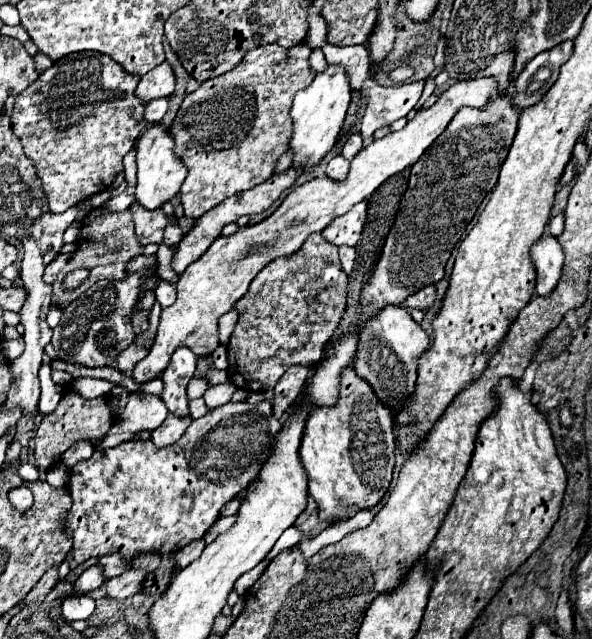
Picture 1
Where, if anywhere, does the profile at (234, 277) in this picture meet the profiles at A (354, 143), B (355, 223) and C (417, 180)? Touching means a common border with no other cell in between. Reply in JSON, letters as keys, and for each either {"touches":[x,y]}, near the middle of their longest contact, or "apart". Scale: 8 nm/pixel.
{"A":{"touches":[356,153]},"B":{"touches":[342,213]},"C":{"touches":[450,121]}}

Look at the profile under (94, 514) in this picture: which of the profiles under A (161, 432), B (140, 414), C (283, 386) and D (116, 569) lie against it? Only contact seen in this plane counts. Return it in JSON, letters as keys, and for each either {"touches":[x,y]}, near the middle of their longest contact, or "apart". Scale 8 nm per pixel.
{"A":{"touches":[172,443]},"B":{"touches":[114,445]},"C":{"touches":[273,414]},"D":{"touches":[118,554]}}

